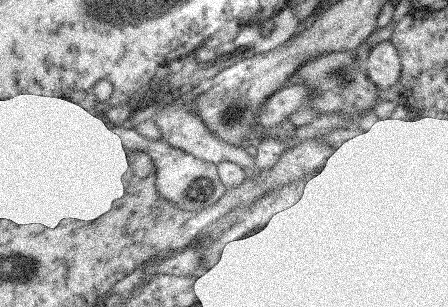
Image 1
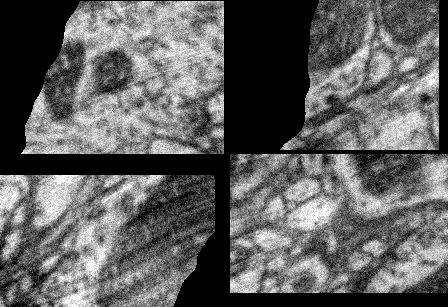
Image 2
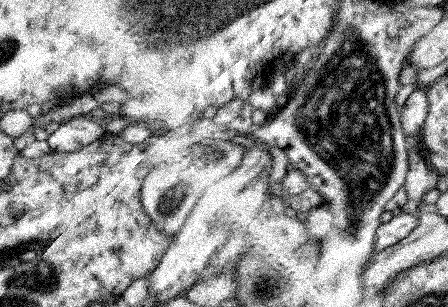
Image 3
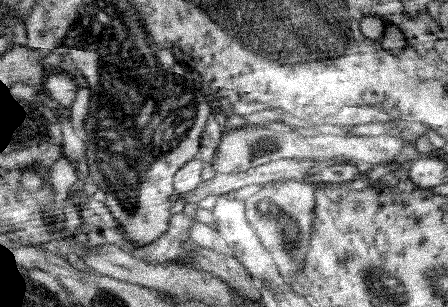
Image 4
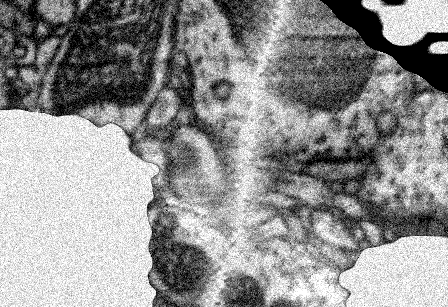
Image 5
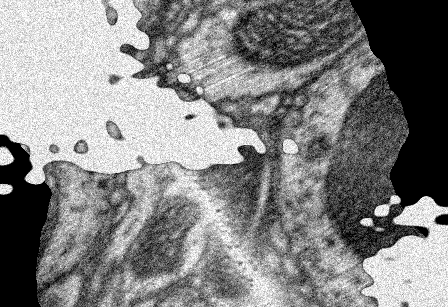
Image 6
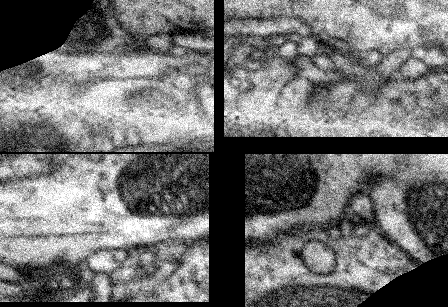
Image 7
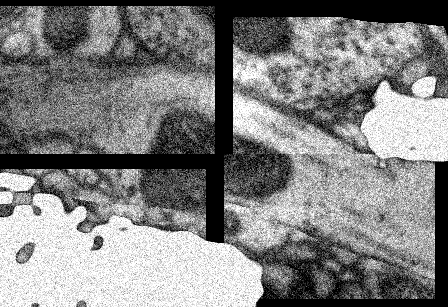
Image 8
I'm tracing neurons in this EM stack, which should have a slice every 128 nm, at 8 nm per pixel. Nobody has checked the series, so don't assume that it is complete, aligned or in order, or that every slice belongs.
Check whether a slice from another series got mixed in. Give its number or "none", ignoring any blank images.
none

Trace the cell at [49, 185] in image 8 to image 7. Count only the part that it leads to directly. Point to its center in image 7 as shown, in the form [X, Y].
[266, 81]

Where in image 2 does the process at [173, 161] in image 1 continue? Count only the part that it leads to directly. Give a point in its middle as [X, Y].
[238, 270]

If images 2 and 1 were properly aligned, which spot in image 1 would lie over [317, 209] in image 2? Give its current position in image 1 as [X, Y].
[253, 122]

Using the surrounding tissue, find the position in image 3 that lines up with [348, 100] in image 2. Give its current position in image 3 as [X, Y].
[149, 306]

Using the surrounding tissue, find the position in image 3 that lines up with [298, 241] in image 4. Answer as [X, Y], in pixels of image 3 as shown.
[144, 227]

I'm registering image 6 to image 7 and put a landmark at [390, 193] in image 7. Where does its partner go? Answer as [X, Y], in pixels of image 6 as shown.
[279, 75]

